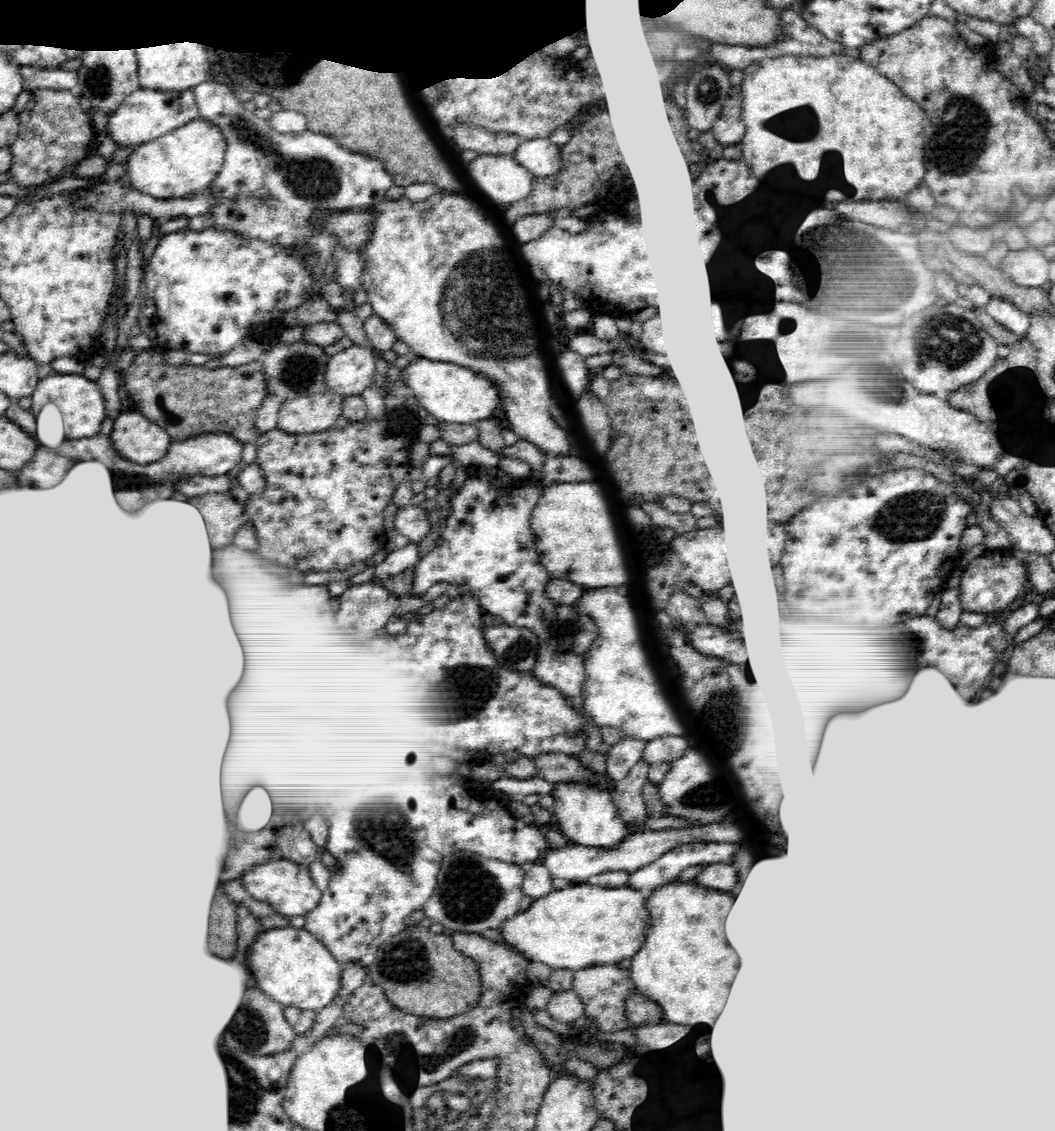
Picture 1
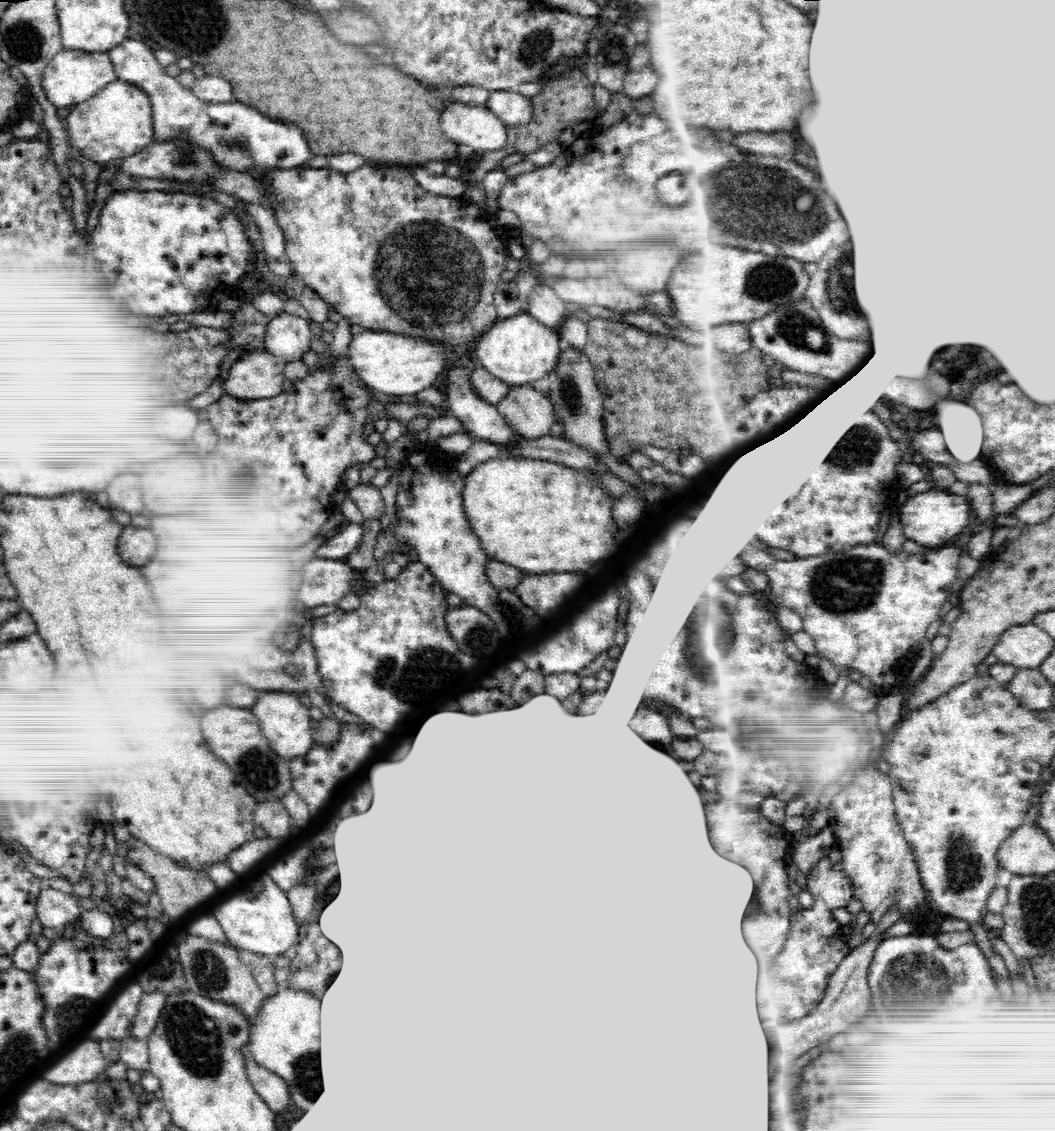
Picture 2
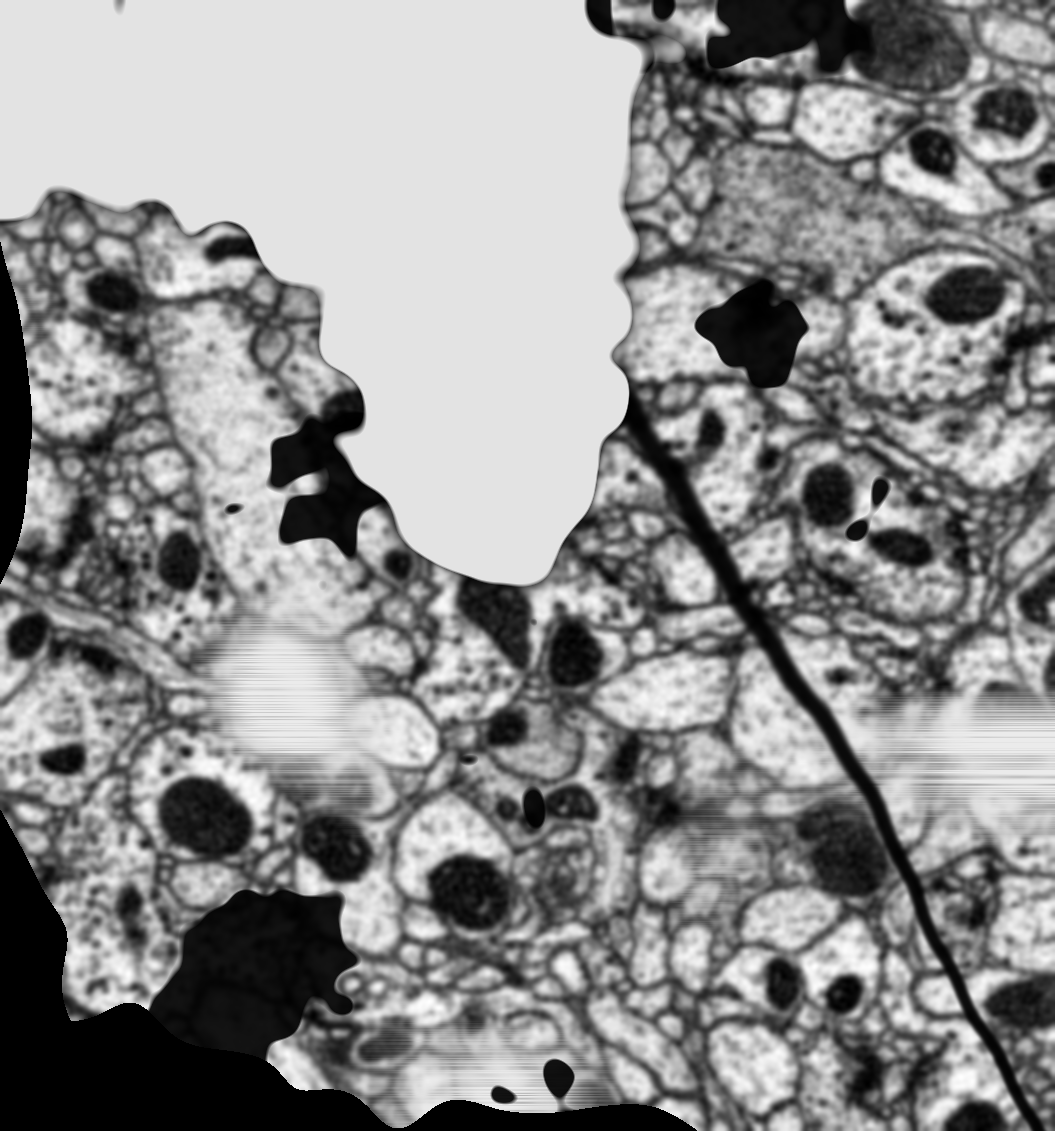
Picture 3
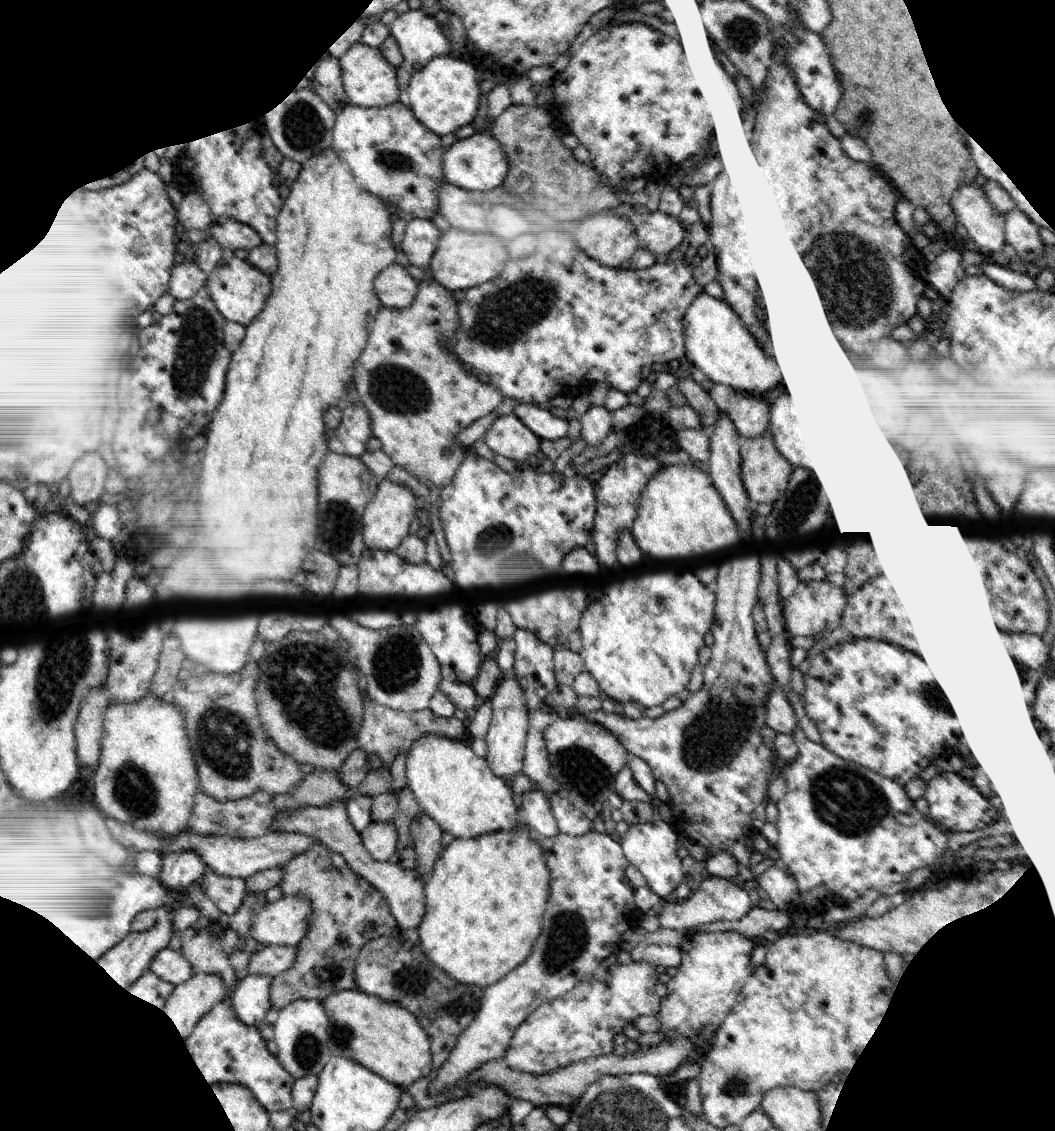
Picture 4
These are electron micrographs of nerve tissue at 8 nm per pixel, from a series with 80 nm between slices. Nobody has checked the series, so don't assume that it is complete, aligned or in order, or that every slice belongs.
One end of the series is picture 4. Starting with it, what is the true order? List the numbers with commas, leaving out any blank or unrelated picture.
4, 2, 1, 3

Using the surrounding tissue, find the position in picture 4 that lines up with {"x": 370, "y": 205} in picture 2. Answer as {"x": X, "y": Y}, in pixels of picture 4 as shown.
{"x": 844, "y": 191}

